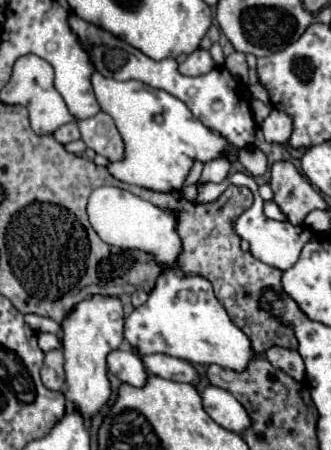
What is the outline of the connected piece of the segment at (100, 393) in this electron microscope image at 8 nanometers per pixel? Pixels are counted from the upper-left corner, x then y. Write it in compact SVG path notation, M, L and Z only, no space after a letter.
M92 297L92 299L86 299L82 301L80 305L76 305L76 309L64 319L62 323L62 349L64 349L64 357L66 357L66 363L64 363L64 371L66 371L66 391L64 391L64 397L66 397L66 403L70 405L76 405L76 411L84 417L86 425L90 425L88 421L108 403L110 395L112 395L112 387L110 387L110 381L108 381L108 365L106 365L106 357L108 353L120 349L120 345L124 343L124 313L122 313L122 305L120 305L120 299L118 297Z

